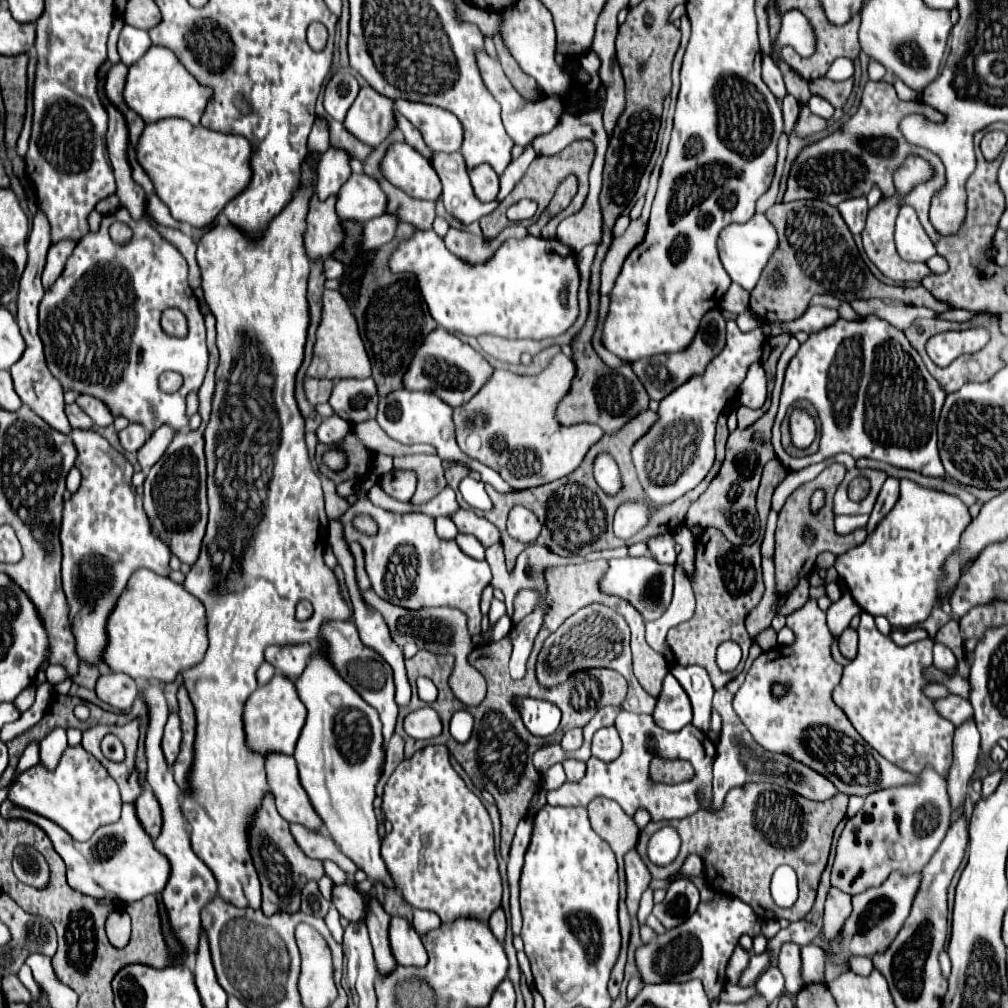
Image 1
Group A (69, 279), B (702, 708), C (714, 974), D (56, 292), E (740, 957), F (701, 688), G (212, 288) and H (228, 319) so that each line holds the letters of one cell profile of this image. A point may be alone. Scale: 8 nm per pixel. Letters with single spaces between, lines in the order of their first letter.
A D
B F
C
E
G H

